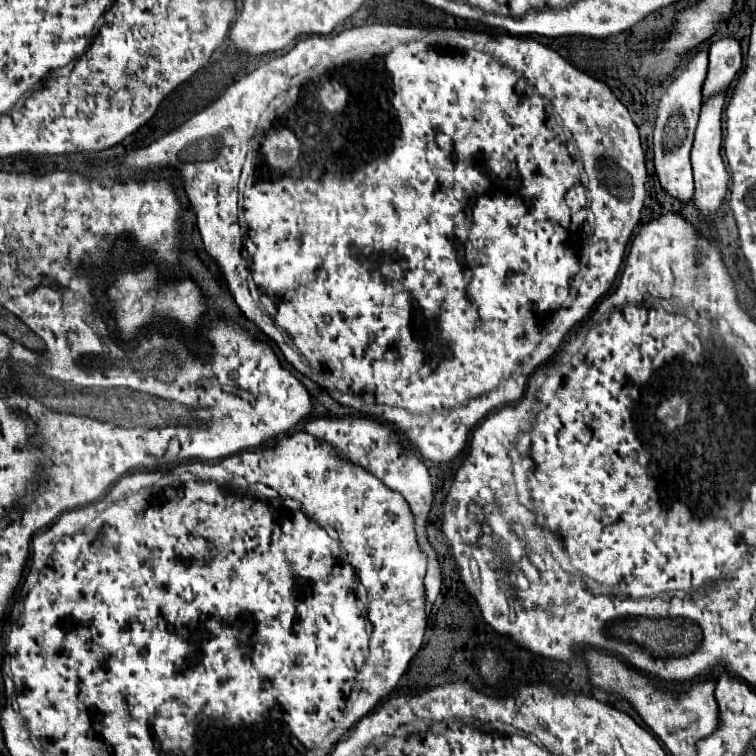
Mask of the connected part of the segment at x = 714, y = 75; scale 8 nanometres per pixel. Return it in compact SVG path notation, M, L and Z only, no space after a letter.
M724 36L710 44L710 68L704 82L704 98L712 96L718 90L726 90L730 82L742 68L742 46L736 38Z

